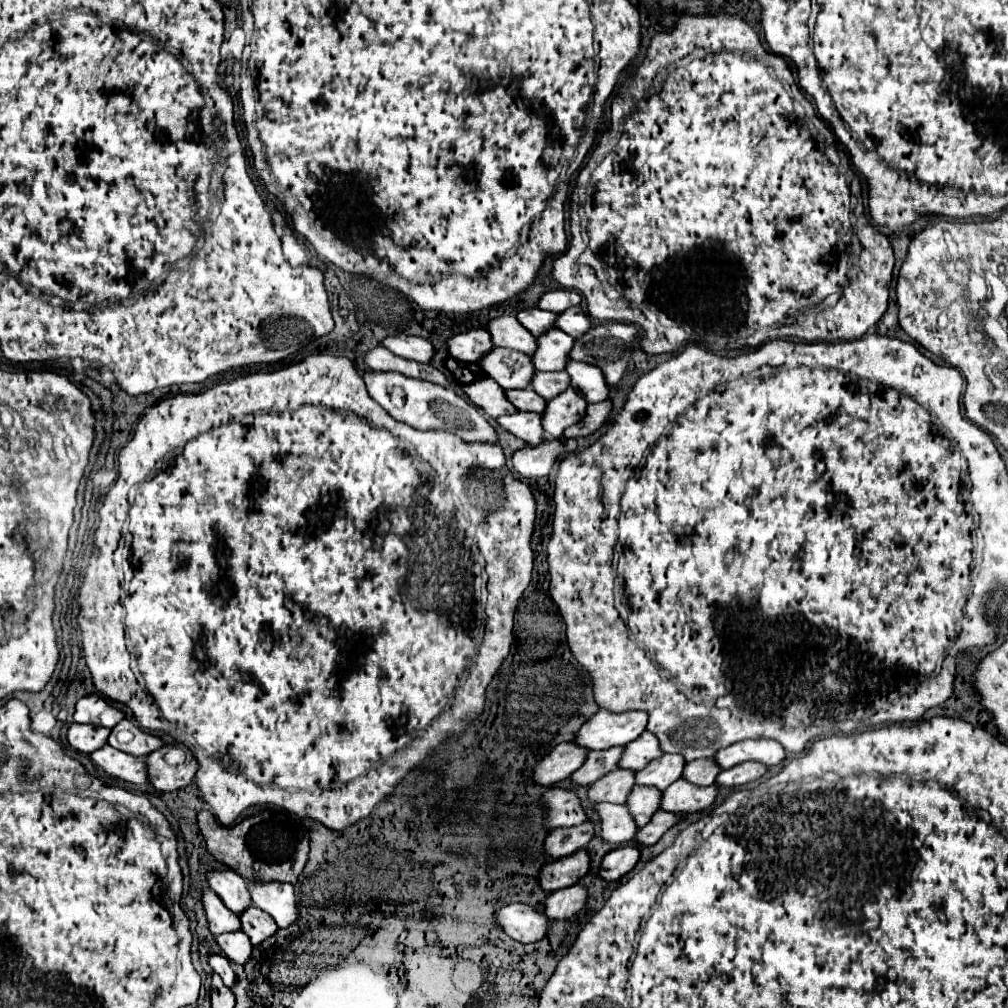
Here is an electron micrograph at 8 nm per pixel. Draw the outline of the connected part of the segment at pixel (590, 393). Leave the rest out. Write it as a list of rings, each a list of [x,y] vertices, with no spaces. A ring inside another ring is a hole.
[[[568,361],[566,373],[570,375],[570,387],[578,389],[586,403],[598,403],[608,399],[608,385],[598,367],[580,361]]]

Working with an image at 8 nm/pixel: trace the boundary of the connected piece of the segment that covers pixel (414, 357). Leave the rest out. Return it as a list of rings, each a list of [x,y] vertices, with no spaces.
[[[404,333],[386,337],[382,341],[382,345],[386,349],[390,349],[398,357],[410,359],[410,361],[418,361],[418,363],[430,363],[430,359],[434,355],[434,349],[432,349],[432,345],[426,339],[404,335]]]

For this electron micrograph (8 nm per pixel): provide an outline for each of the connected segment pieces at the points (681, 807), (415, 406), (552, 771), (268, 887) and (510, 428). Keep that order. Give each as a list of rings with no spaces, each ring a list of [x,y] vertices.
[[[678,779],[662,791],[660,809],[670,813],[696,813],[710,807],[714,803],[716,793],[718,785],[696,787],[684,779]]]
[[[364,371],[362,379],[370,397],[400,423],[406,423],[414,429],[444,429],[462,437],[464,441],[496,441],[496,433],[488,425],[484,415],[448,387],[440,387],[422,379],[412,379],[394,371]]]
[[[560,743],[538,765],[534,765],[532,781],[540,787],[556,785],[568,779],[584,763],[586,755],[588,751],[574,743]]]
[[[250,881],[248,891],[252,905],[268,913],[278,927],[288,927],[298,921],[298,905],[294,887],[280,881]]]
[[[514,413],[514,415],[498,417],[496,421],[502,429],[506,429],[514,437],[526,441],[528,445],[538,445],[544,439],[540,413]]]

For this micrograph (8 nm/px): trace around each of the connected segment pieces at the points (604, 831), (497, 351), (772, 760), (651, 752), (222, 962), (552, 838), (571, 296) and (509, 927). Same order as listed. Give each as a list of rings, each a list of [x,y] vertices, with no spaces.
[[[598,803],[594,805],[594,811],[600,817],[600,837],[604,843],[628,843],[636,835],[636,823],[626,811],[626,805],[610,805],[610,803]]]
[[[494,347],[486,357],[482,357],[482,361],[478,361],[478,365],[490,379],[502,385],[502,389],[524,389],[530,385],[534,375],[530,357],[514,349]]]
[[[744,739],[738,743],[732,743],[730,747],[720,749],[714,755],[714,761],[720,769],[730,769],[734,765],[740,765],[744,761],[758,761],[766,767],[782,763],[786,757],[780,743],[774,739]]]
[[[644,731],[636,741],[632,741],[630,745],[624,747],[624,753],[618,761],[618,769],[630,769],[630,771],[638,771],[644,769],[652,759],[658,759],[662,755],[658,739]]]
[[[210,955],[210,957],[208,957],[208,963],[210,963],[212,971],[222,977],[222,981],[224,981],[226,987],[232,987],[232,985],[234,985],[236,975],[234,975],[234,971],[232,971],[232,967],[230,967],[230,961],[228,961],[224,955]]]
[[[582,823],[578,827],[556,829],[544,839],[544,855],[550,859],[560,859],[582,849],[594,835],[594,823]]]
[[[554,289],[544,293],[538,299],[538,309],[544,311],[552,311],[552,313],[562,313],[572,305],[580,305],[580,295],[576,291],[568,291],[568,289]]]
[[[510,903],[494,911],[492,919],[508,937],[520,943],[540,941],[546,935],[548,923],[552,923],[542,911],[524,903]]]

